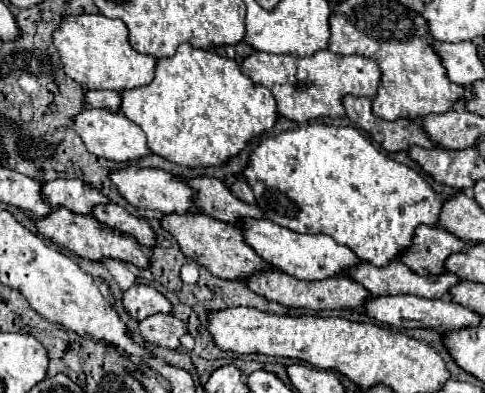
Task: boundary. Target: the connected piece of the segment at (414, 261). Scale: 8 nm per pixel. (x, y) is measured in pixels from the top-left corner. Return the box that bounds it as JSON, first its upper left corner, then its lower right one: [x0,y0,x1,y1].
[400,225,468,275]

